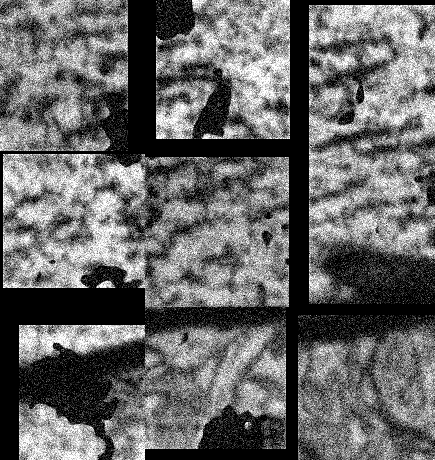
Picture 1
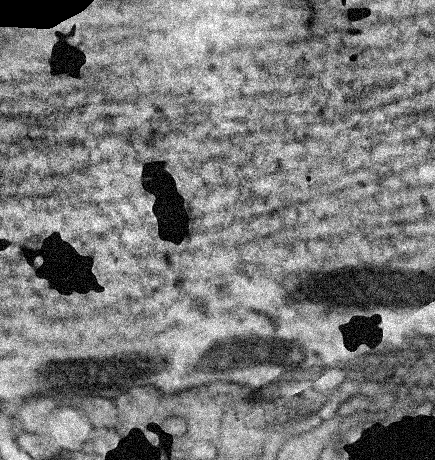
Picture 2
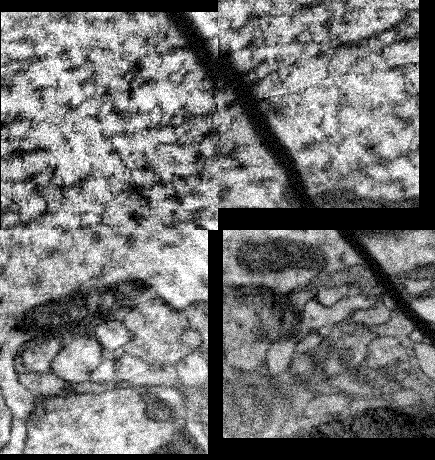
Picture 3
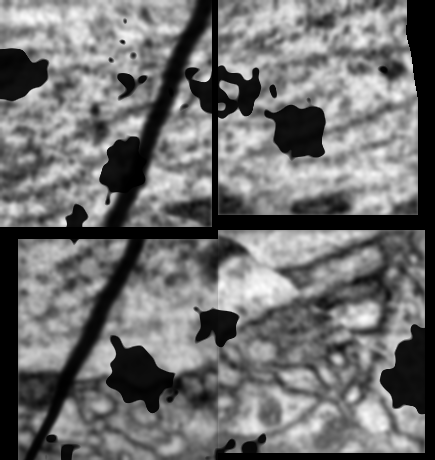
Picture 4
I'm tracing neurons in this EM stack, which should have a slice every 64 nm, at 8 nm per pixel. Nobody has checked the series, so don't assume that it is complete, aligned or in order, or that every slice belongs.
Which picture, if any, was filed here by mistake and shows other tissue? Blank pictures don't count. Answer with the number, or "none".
none

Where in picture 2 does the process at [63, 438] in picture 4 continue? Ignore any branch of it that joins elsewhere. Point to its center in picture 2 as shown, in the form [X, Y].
[68, 428]

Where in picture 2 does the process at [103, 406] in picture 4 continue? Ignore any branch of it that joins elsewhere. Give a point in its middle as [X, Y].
[102, 412]

